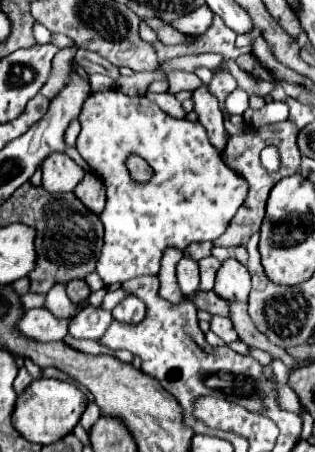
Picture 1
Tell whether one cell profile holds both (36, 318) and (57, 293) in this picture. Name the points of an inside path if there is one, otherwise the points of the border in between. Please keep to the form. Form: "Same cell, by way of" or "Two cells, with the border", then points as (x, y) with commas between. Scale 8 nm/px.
Two cells, with the border (44, 306), (47, 307), (50, 311), (52, 311), (52, 313), (54, 313), (54, 315), (57, 315), (59, 318), (74, 316)

